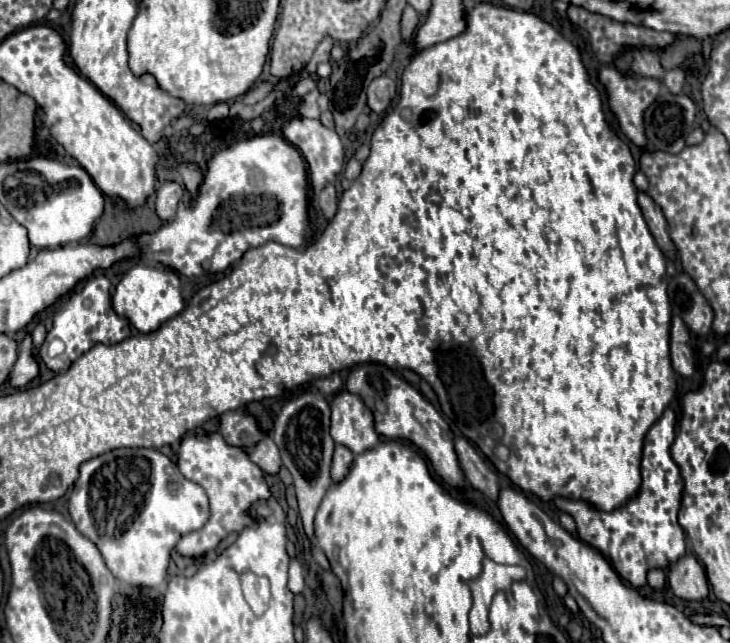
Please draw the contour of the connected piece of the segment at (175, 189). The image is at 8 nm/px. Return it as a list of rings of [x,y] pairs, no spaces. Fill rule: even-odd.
[[[164,182],[160,188],[158,188],[158,196],[156,196],[156,214],[168,222],[176,216],[176,208],[178,208],[178,202],[182,198],[182,186],[178,182]]]

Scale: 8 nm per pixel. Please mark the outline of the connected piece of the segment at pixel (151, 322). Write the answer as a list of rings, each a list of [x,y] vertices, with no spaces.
[[[138,264],[132,266],[116,284],[112,294],[112,306],[116,314],[126,316],[140,332],[152,332],[166,320],[174,318],[184,310],[184,300],[180,292],[180,280],[174,270],[166,270],[154,264]]]

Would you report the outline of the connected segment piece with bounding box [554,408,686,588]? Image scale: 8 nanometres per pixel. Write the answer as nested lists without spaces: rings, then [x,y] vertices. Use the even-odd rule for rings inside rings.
[[[668,408],[664,416],[650,428],[644,440],[644,458],[642,458],[642,488],[626,506],[602,512],[594,510],[586,502],[574,502],[566,498],[556,498],[554,504],[558,510],[570,514],[578,526],[578,536],[600,550],[604,558],[610,560],[614,570],[630,582],[634,588],[646,584],[646,572],[650,568],[668,568],[676,558],[686,554],[684,532],[678,524],[678,510],[682,498],[682,476],[678,464],[670,458],[670,444],[676,436],[676,416]]]

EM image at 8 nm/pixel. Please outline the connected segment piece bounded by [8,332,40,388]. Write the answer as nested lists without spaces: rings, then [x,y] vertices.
[[[29,332],[20,344],[18,360],[16,360],[16,364],[14,364],[12,372],[10,372],[10,378],[8,378],[10,384],[12,384],[14,388],[22,388],[22,386],[26,386],[26,384],[32,382],[32,380],[38,376],[38,372],[40,372],[38,362],[36,362],[36,356],[34,356],[32,350],[33,342],[31,333]]]

